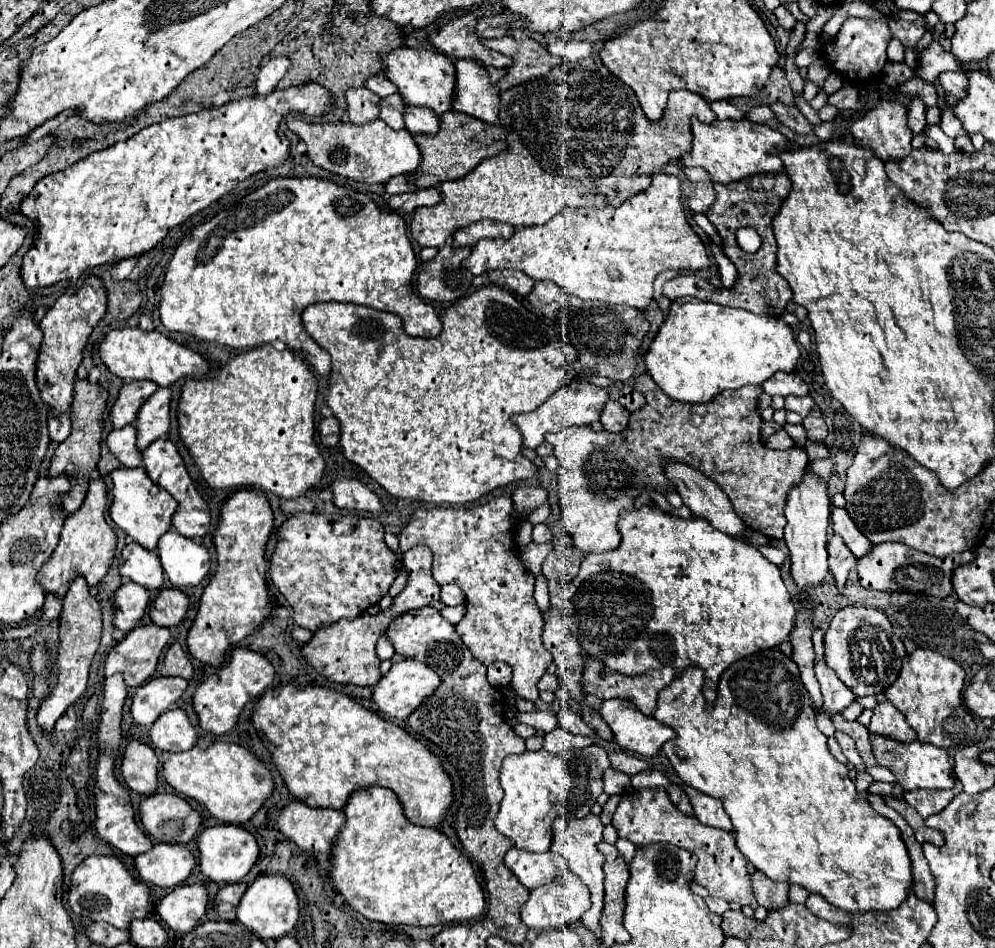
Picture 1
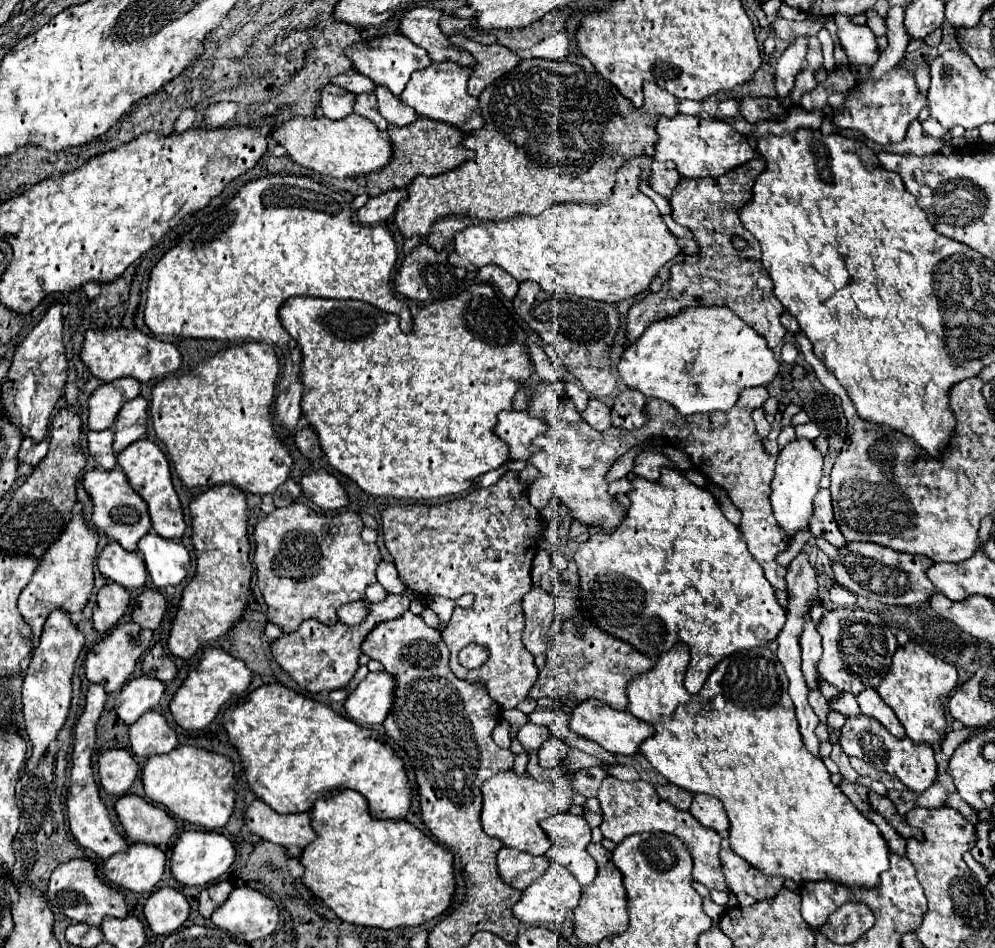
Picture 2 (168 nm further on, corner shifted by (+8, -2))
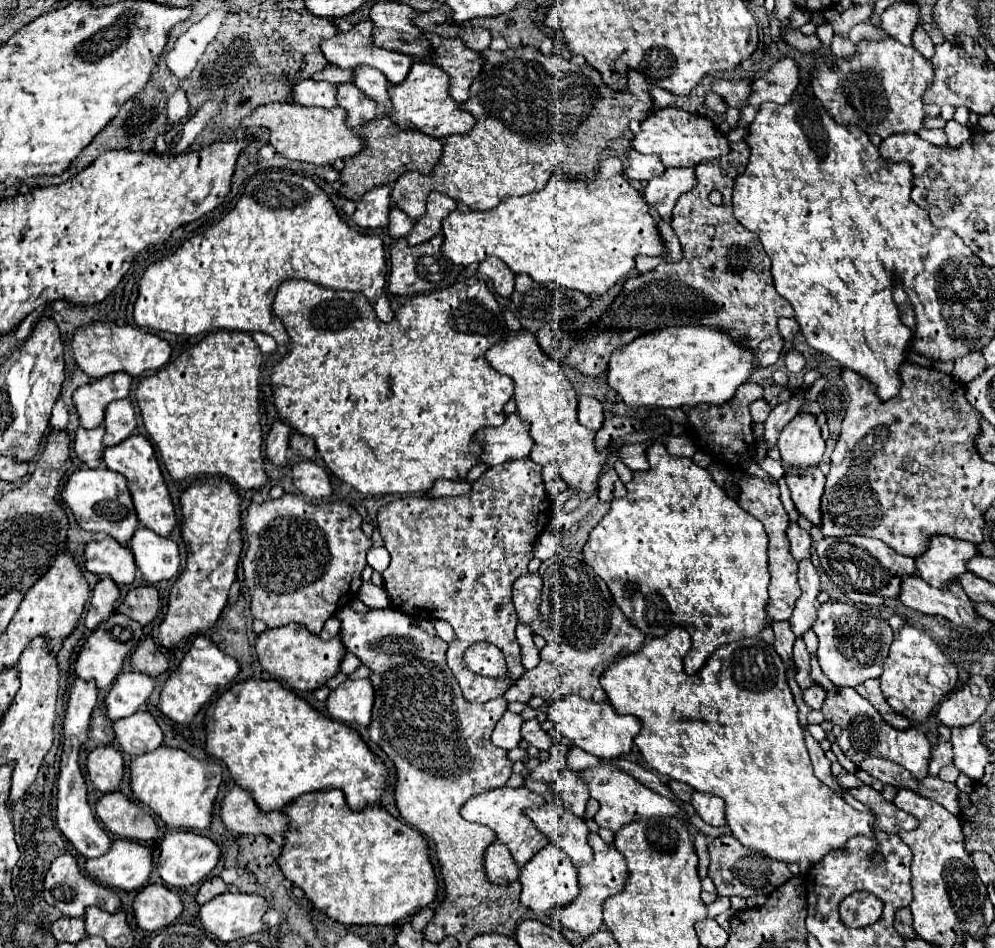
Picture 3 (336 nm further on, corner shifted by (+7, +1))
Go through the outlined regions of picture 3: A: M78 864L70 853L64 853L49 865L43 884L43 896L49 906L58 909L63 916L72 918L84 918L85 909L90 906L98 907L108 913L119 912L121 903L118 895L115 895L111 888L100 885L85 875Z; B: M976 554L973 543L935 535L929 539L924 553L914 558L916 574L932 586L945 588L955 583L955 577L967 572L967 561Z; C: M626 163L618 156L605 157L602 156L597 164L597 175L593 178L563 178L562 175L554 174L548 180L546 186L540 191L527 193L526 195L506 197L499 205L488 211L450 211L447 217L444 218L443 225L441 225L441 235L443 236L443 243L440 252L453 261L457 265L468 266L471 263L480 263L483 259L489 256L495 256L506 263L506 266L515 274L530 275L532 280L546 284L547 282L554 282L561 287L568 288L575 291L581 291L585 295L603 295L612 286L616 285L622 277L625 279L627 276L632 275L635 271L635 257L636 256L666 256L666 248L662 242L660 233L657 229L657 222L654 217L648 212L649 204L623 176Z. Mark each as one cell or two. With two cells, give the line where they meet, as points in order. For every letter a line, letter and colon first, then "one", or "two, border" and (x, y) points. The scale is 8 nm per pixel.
A: one
B: one
C: one

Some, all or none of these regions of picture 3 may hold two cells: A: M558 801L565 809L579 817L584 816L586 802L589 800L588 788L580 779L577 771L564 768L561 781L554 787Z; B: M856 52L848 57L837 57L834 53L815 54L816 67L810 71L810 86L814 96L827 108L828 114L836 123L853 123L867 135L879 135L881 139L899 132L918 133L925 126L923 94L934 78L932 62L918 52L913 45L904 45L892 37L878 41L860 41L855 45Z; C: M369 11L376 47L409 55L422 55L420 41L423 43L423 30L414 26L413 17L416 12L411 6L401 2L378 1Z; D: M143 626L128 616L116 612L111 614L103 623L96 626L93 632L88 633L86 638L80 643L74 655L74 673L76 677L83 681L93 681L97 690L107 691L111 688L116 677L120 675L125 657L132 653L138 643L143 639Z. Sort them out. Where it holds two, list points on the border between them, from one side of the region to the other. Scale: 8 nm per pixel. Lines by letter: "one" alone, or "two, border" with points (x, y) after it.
A: one
B: one
C: one
D: one

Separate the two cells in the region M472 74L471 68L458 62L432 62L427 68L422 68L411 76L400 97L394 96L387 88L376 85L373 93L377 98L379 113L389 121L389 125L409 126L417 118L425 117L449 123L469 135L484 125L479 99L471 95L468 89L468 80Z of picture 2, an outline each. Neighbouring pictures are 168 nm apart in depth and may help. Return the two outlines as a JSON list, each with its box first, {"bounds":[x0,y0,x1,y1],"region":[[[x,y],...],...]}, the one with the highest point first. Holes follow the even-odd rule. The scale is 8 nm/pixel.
[{"bounds":[400,62,484,135],"region":[[[432,62],[427,68],[422,68],[411,76],[400,99],[408,107],[414,108],[419,117],[449,123],[469,135],[484,125],[479,99],[471,95],[468,89],[468,80],[472,74],[471,68],[458,62]]]},{"bounds":[373,85,420,126],"region":[[[376,85],[373,93],[377,98],[379,113],[389,121],[389,125],[409,126],[420,118],[414,108],[408,107],[400,97],[394,96],[387,88]]]}]

